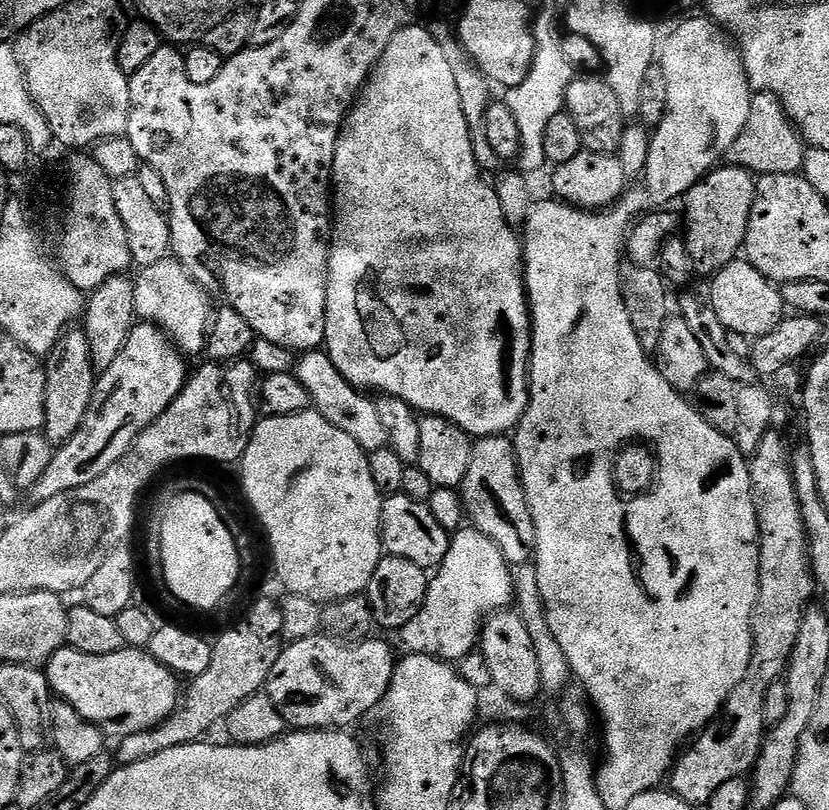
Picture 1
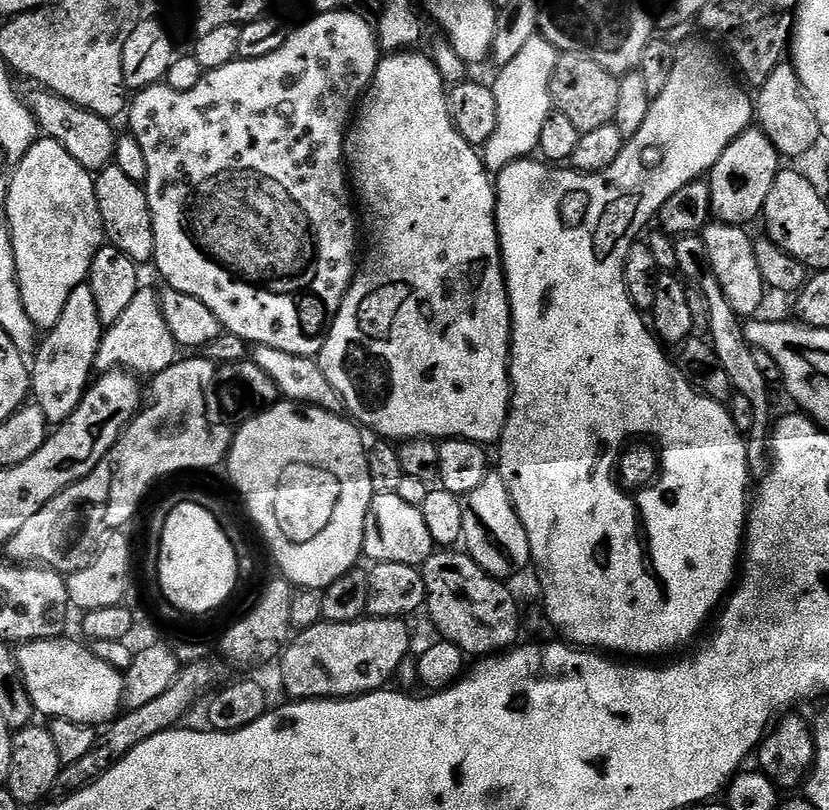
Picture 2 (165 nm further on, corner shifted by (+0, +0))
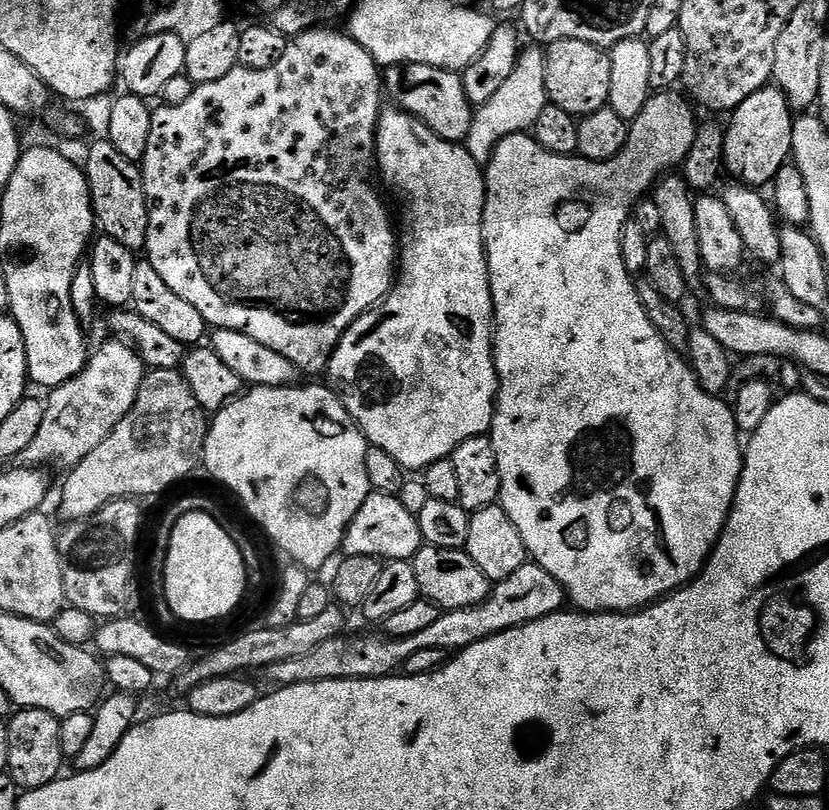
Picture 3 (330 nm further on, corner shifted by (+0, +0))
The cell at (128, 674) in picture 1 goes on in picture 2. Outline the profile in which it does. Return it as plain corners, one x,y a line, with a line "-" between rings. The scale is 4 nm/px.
68,639
36,640
15,649
26,690
41,717
93,726
107,725
121,715
126,700
125,673
114,670
114,666
106,666
102,658
92,653
91,647
84,645
83,648

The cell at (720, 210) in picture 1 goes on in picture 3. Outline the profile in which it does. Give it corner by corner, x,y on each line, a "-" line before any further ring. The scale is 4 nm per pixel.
769,86
750,94
742,106
730,114
732,120
726,124
724,137
724,166
733,181
746,184
750,188
763,189
763,184
771,185
782,166
789,163
793,155
792,126
794,109
788,104
781,88

